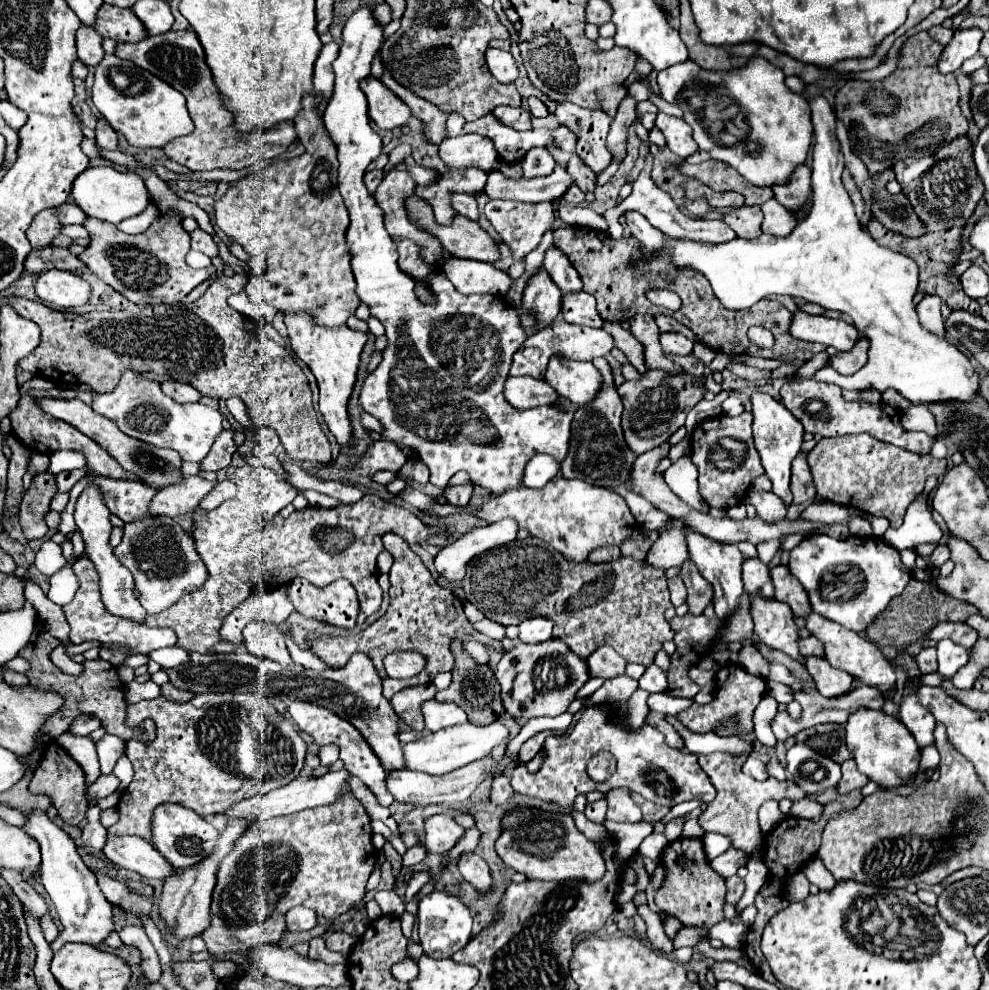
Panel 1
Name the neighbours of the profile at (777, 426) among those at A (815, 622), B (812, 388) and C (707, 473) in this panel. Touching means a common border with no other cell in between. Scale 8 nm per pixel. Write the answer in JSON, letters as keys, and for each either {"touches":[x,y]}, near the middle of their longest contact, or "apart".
{"A":"apart","B":{"touches":[793,415]},"C":{"touches":[755,445]}}

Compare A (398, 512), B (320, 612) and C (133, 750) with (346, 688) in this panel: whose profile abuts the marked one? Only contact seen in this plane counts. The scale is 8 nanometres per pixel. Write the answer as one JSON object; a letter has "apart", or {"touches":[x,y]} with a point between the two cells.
{"A":{"touches":[199,652]},"B":"apart","C":{"touches":[239,692]}}

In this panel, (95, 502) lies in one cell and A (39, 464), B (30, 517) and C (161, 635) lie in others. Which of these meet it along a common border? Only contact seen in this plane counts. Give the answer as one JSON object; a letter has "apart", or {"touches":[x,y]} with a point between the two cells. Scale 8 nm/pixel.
{"A":"apart","B":"apart","C":{"touches":[101,597]}}

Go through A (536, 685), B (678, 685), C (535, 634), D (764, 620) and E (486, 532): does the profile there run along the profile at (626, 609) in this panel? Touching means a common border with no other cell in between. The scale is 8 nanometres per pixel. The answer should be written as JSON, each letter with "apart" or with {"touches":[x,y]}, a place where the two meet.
{"A":{"touches":[569,648]},"B":{"touches":[671,629]},"C":{"touches":[541,616]},"D":"apart","E":{"touches":[479,554]}}

